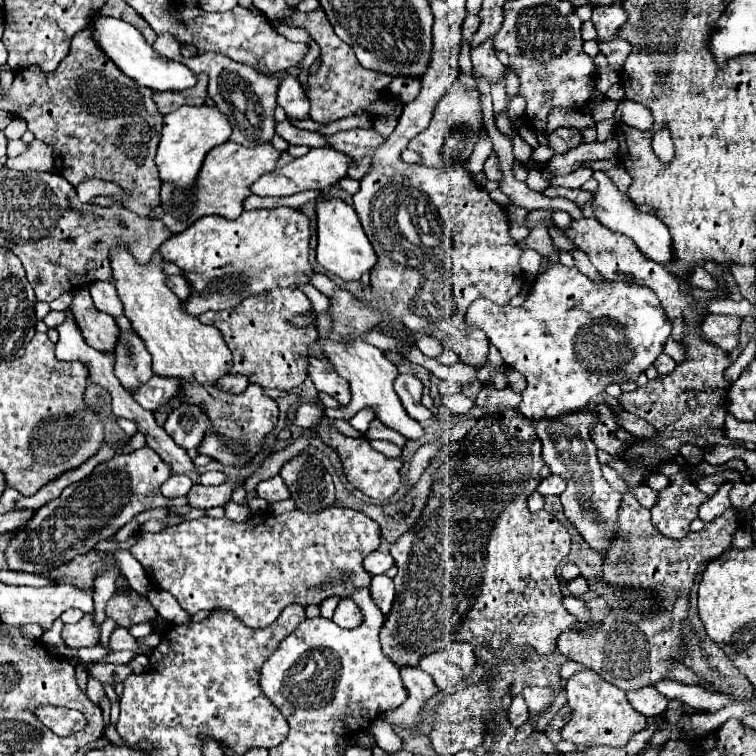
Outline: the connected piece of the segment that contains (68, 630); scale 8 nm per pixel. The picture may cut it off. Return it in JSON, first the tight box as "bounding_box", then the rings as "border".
{"bounding_box":[61,615,99,647],"border":[[[85,615],[75,625],[63,625],[61,637],[67,647],[93,647],[99,643],[99,625],[93,623],[93,615]]]}

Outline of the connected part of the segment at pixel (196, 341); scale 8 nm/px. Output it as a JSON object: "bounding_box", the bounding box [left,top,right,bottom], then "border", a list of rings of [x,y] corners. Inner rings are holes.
{"bounding_box":[113,243,279,467],"border":[[[121,243],[113,247],[113,283],[123,301],[125,317],[153,357],[153,375],[177,377],[181,381],[177,397],[181,397],[183,403],[199,405],[207,413],[211,431],[197,451],[221,465],[245,467],[263,449],[265,437],[275,429],[279,415],[277,403],[267,397],[259,385],[249,385],[239,395],[229,395],[217,387],[219,377],[229,374],[232,368],[232,353],[215,327],[203,325],[197,317],[183,311],[181,299],[165,283],[167,275],[159,265],[161,261],[163,257],[155,253],[147,265],[139,265]]]}

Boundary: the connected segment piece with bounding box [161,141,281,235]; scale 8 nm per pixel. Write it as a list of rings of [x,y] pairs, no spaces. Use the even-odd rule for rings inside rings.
[[[221,143],[215,149],[211,149],[203,161],[201,173],[197,175],[197,181],[193,189],[175,189],[167,203],[161,203],[163,215],[161,221],[165,227],[177,235],[185,231],[189,225],[193,225],[197,219],[205,215],[219,215],[225,219],[237,219],[243,213],[243,201],[251,195],[251,185],[265,173],[273,171],[279,159],[279,151],[271,143],[257,145],[253,149],[237,145],[237,143]]]

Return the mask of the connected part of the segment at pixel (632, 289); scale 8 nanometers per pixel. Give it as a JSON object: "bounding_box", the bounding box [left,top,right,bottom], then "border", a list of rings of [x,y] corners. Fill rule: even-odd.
{"bounding_box":[467,265,671,419],"border":[[[549,265],[535,281],[531,293],[527,295],[525,303],[519,305],[519,307],[511,307],[511,305],[495,305],[487,299],[477,299],[471,303],[469,311],[467,311],[467,325],[473,325],[473,327],[479,327],[487,333],[489,341],[499,349],[503,361],[513,367],[515,371],[519,371],[525,379],[527,379],[527,387],[525,391],[521,393],[523,395],[523,401],[519,405],[519,411],[525,415],[525,417],[531,417],[531,419],[543,419],[543,417],[557,417],[561,413],[571,413],[571,411],[579,411],[581,407],[587,407],[591,403],[591,399],[599,393],[605,391],[605,387],[609,383],[623,383],[623,381],[635,381],[639,377],[639,373],[647,371],[647,367],[653,365],[653,361],[663,353],[663,345],[667,341],[667,337],[671,335],[671,321],[667,319],[665,311],[661,309],[661,303],[657,301],[657,295],[651,291],[651,289],[645,289],[641,285],[635,285],[635,283],[593,283],[589,281],[577,267],[565,267],[565,265]]]}

